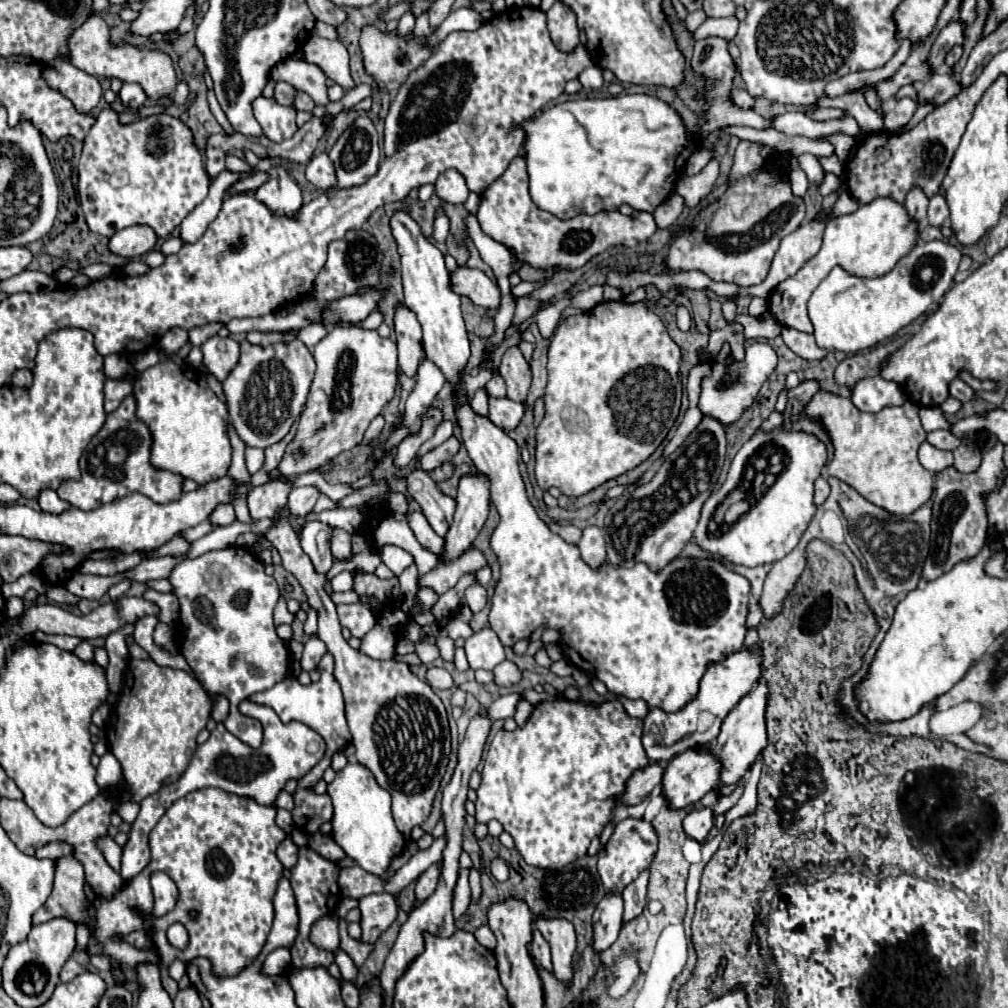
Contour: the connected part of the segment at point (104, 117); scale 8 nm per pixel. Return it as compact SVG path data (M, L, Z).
M103 109L83 141L77 169L85 221L93 233L103 237L131 225L149 225L159 239L165 239L209 191L193 131L167 113L123 125L115 109Z

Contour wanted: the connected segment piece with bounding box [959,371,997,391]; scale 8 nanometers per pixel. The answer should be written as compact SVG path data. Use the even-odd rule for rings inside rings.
M961 371L961 375L959 375L961 379L965 379L967 381L967 385L971 385L975 391L993 391L995 387L997 387L997 383L995 381L979 381L979 379L973 379L967 371Z

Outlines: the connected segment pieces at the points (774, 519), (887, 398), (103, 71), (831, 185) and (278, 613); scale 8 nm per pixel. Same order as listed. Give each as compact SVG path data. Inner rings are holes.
M759 427L753 433L753 437L733 457L725 483L717 491L713 491L709 495L709 499L705 501L699 525L697 525L695 533L693 533L693 541L703 551L709 551L709 553L713 553L717 557L723 557L723 559L727 559L727 561L731 561L735 565L745 565L745 567L757 567L757 565L763 565L763 563L773 563L773 561L783 559L799 543L803 531L807 529L811 517L817 511L817 507L813 503L813 495L815 495L813 483L821 475L821 469L825 467L825 461L827 461L827 453L825 451L827 451L825 443L819 437L811 435L811 433L805 433L805 431L787 431L785 427L779 427L779 429L767 433L767 431L763 431ZM747 473L753 473L753 477L751 477L751 489L749 489L751 495L753 495L753 499L751 499L749 511L745 515L741 515L727 531L715 531L715 533L711 533L709 531L709 519L713 517L715 509L723 503L723 499L735 487L739 487L741 481L747 479Z
M875 375L871 379L861 379L851 389L851 401L857 409L877 413L885 407L903 405L907 401L905 391L895 381L885 381L883 377Z
M91 15L81 27L77 27L69 35L67 61L93 77L109 77L121 79L123 83L139 83L151 99L159 99L175 91L175 69L169 55L153 49L137 49L133 45L113 47L109 43L109 27L99 15Z
M827 173L827 177L825 177L823 185L819 187L819 193L825 197L825 195L829 195L829 193L837 191L839 187L841 187L841 181L839 181L839 177L837 177L837 175L833 175L833 173Z
M281 595L279 599L279 607L275 609L275 625L281 625L281 623L291 623L293 621L293 613L287 611L287 603L285 603L285 597Z

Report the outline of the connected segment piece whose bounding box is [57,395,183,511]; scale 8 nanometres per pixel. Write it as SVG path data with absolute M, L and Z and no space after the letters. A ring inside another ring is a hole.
M133 395L125 397L121 407L107 415L107 423L103 425L101 433L93 437L81 457L81 481L65 481L57 495L77 507L81 511L97 509L103 503L121 499L133 491L147 495L157 503L173 501L173 497L181 497L183 477L177 477L169 471L153 469L149 463L149 449L151 449L151 435L147 425L137 419L135 415L135 401Z

